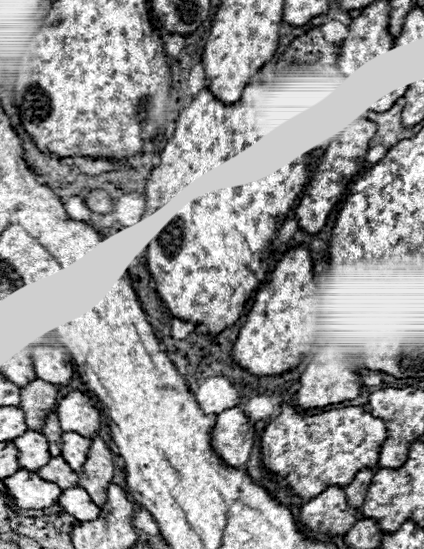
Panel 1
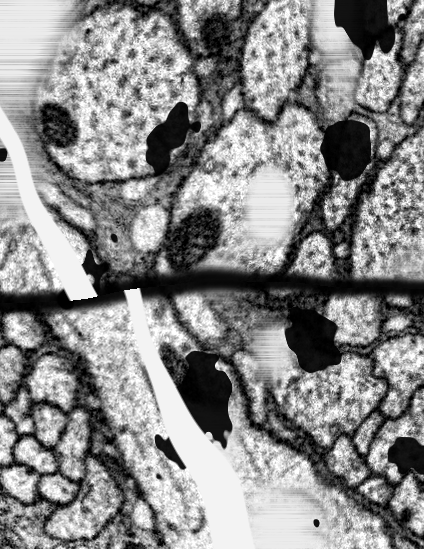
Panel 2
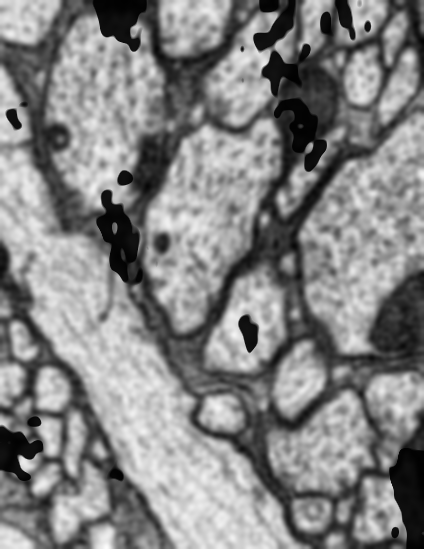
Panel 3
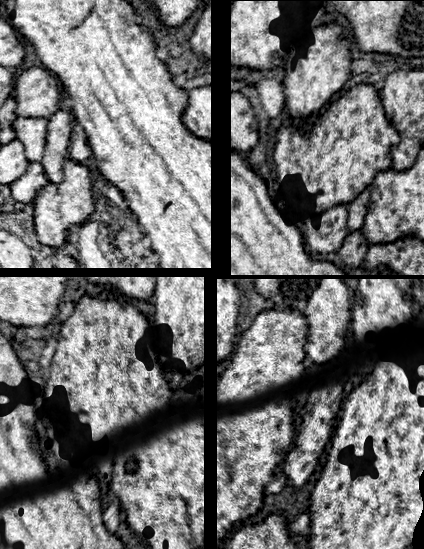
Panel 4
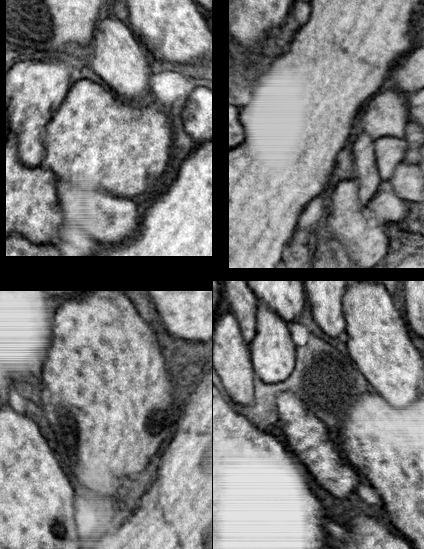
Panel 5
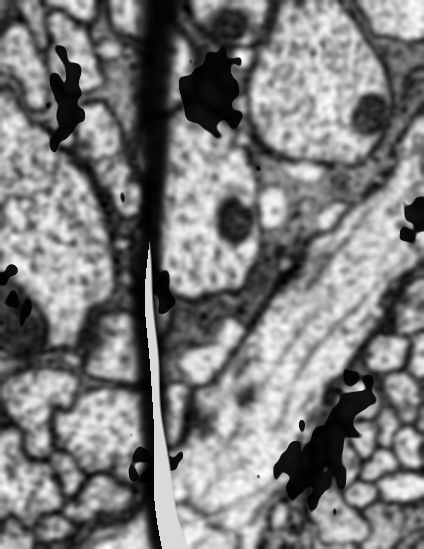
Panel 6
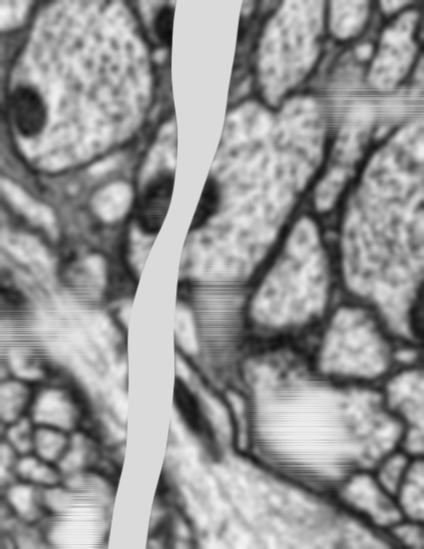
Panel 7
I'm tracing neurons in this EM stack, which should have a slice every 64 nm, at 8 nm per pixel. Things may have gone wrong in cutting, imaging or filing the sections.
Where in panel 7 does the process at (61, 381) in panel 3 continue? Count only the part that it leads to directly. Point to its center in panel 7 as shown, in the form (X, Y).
(55, 408)

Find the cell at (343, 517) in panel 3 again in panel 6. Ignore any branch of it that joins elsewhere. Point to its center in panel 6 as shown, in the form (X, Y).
(71, 478)

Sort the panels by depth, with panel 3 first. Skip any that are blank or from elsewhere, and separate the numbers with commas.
3, 4, 5, 1, 6, 2, 7

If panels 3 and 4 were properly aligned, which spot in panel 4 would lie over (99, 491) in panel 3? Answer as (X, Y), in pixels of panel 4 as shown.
(79, 190)

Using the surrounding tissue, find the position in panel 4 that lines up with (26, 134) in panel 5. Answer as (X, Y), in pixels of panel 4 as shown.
(411, 138)

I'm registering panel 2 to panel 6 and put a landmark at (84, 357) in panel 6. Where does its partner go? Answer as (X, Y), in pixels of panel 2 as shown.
(377, 323)

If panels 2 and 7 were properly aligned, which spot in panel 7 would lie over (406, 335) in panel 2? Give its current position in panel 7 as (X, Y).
(414, 368)

